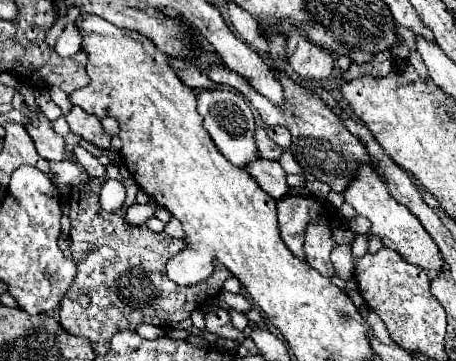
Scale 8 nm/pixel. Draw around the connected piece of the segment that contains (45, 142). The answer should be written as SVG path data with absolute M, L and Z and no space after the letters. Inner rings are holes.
M34 111L34 119L26 127L26 131L30 133L40 157L44 157L48 161L62 161L66 157L66 151L64 151L66 141L64 141L64 137L54 133L52 123L46 119L46 115Z

